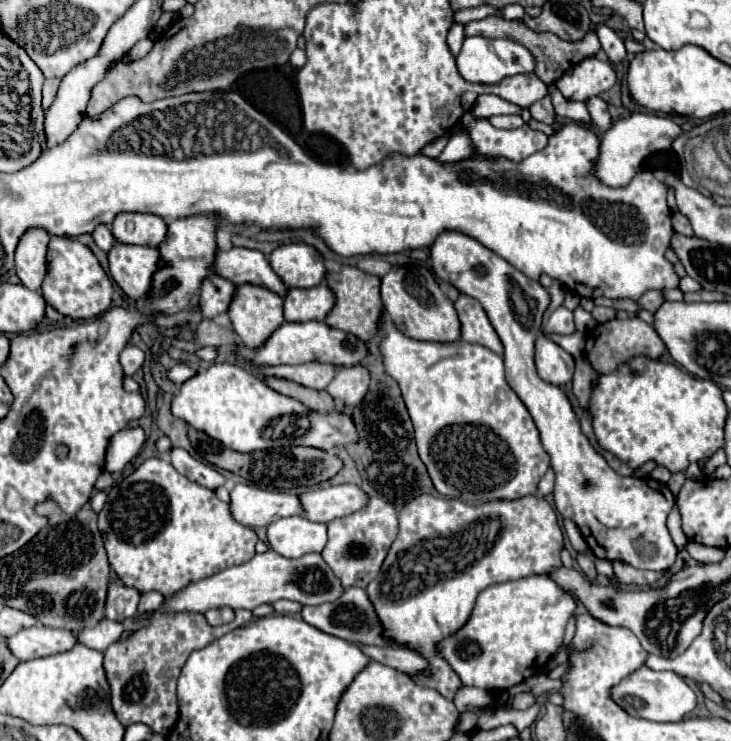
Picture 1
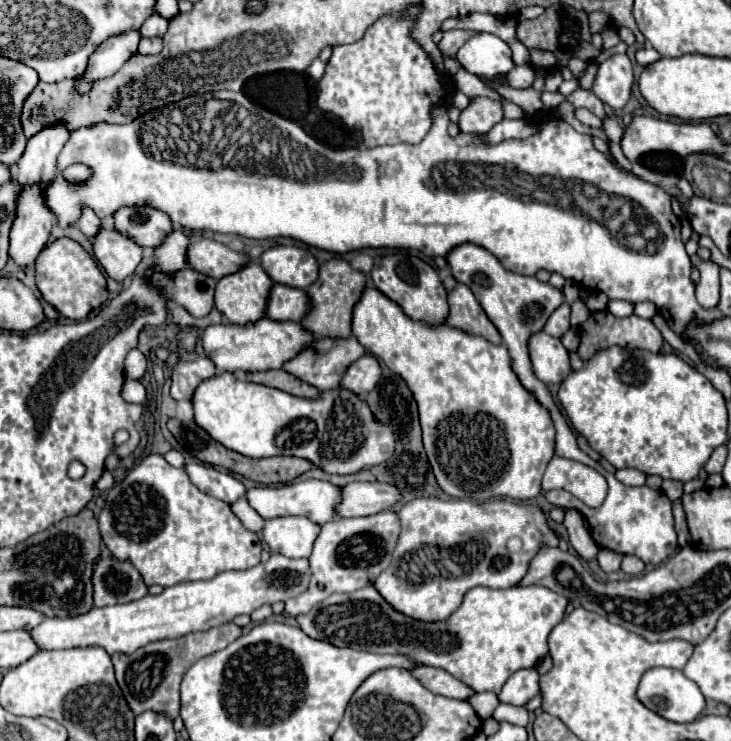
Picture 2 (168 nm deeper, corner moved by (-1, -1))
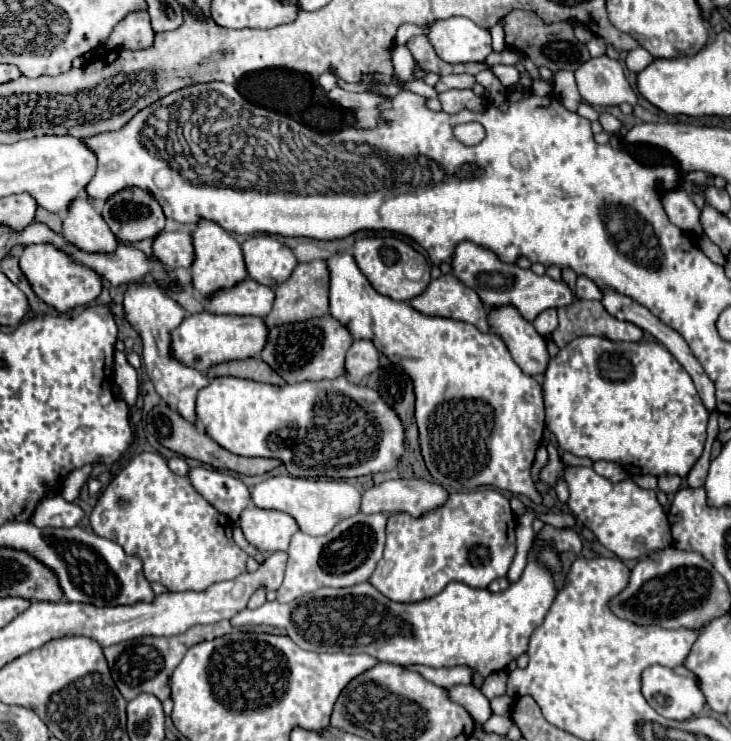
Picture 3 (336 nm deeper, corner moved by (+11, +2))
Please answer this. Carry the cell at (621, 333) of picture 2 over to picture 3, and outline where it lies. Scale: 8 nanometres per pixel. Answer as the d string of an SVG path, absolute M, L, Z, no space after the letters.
M576 300L570 306L558 308L558 318L560 324L552 332L558 348L580 336L602 336L614 342L640 342L644 336L638 326L616 320L596 300Z

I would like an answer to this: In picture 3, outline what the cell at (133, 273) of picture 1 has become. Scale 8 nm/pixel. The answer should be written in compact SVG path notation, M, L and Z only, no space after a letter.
M80 196L72 202L70 214L64 218L64 238L84 250L84 252L114 252L118 248L118 240L100 216L100 212L88 202L88 198Z

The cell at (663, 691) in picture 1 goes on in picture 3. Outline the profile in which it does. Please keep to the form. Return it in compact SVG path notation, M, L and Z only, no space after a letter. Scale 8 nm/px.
M660 664L648 666L642 672L642 694L660 716L672 718L672 720L688 720L690 716L696 716L706 704L696 676L684 666L674 666L674 668L660 666Z

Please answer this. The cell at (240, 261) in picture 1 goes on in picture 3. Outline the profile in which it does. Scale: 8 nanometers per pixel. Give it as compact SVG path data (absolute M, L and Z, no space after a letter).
M160 232L152 246L154 258L168 270L190 268L194 260L194 244L190 232Z

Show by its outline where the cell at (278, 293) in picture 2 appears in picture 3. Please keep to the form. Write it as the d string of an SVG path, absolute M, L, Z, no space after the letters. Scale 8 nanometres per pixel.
M252 278L242 280L230 290L220 290L208 300L212 314L240 314L240 316L268 316L272 310L272 288Z

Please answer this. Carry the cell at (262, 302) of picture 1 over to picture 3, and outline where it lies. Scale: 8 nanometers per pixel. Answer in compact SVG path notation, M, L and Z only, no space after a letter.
M200 220L192 238L194 238L194 252L196 252L192 264L192 284L204 298L210 298L220 290L228 290L248 276L240 244L232 238L232 234L222 230L218 224L210 220Z

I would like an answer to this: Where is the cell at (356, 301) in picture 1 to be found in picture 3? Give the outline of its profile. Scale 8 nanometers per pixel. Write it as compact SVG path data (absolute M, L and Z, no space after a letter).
M314 260L306 264L298 264L292 276L276 286L276 300L270 316L264 318L264 322L272 326L280 324L294 324L300 320L310 320L312 316L326 316L328 314L328 288L330 288L330 272L326 260Z

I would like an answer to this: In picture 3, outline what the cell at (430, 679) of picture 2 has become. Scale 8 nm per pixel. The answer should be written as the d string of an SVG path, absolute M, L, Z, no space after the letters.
M456 684L456 688L448 688L446 692L448 692L450 700L464 706L478 724L482 724L482 722L486 722L490 718L492 710L490 710L488 700L472 684Z

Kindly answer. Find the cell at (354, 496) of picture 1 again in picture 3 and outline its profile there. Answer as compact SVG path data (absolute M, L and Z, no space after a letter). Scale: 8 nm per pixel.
M386 480L362 492L360 510L364 514L374 512L408 512L412 516L422 516L448 498L448 492L426 480Z

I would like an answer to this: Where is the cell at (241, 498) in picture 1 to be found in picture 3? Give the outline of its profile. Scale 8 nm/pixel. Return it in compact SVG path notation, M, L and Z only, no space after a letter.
M274 476L250 490L250 498L258 508L272 508L290 514L302 532L312 536L328 534L340 520L360 512L360 492L344 480L316 480L296 476Z

